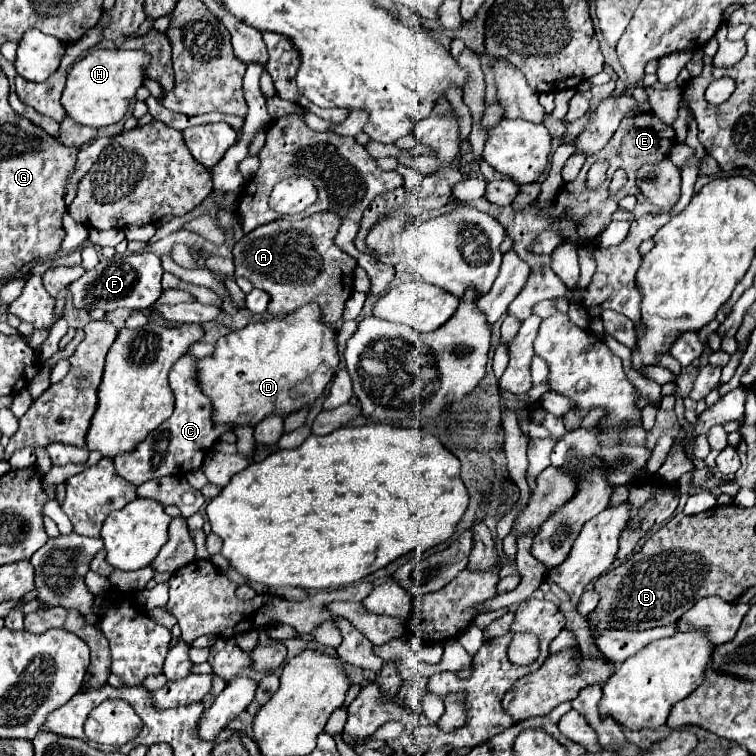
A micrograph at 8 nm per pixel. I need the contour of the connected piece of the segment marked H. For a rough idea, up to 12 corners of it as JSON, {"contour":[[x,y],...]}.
{"contour":[[91,49],[61,95],[79,125],[121,121],[143,85],[143,51]]}

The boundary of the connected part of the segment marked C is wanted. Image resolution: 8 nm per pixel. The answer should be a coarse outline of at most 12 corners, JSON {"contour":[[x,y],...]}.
{"contour":[[195,359],[171,367],[173,415],[115,471],[135,487],[201,467],[211,423]]}

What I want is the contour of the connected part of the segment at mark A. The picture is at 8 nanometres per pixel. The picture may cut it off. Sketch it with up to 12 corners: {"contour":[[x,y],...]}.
{"contour":[[341,217],[277,219],[233,245],[235,277],[271,295],[267,313],[317,303],[335,323],[357,261]]}

